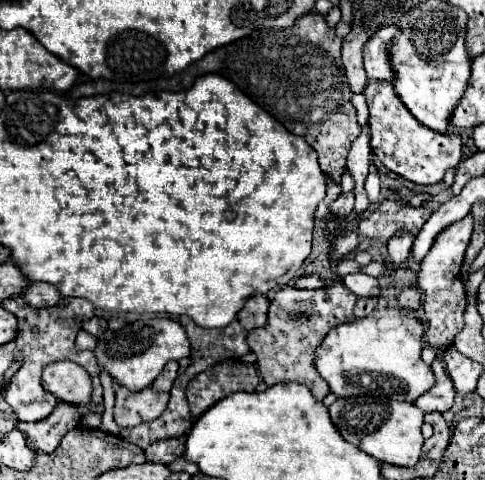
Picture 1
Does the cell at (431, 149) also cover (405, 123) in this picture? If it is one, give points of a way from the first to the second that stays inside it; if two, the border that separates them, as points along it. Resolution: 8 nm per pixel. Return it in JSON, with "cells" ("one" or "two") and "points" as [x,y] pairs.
{"cells":"one","points":[[415,136]]}

